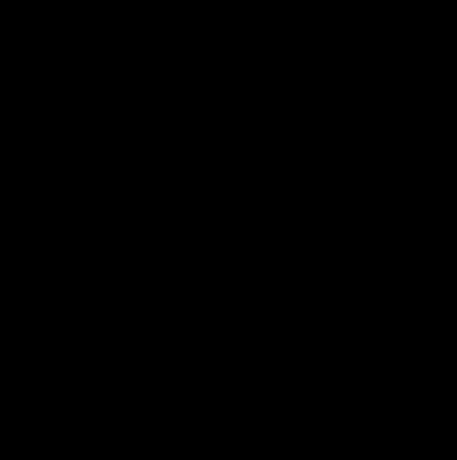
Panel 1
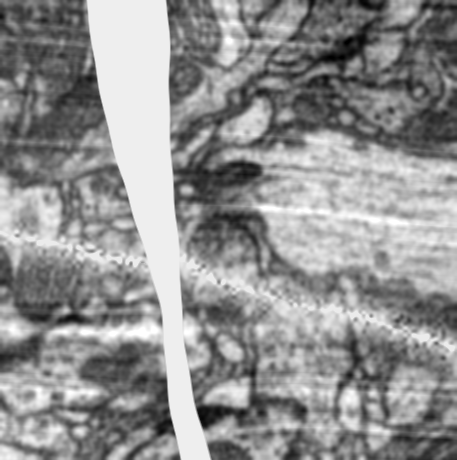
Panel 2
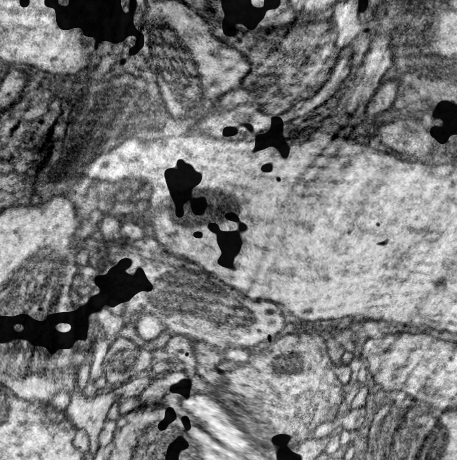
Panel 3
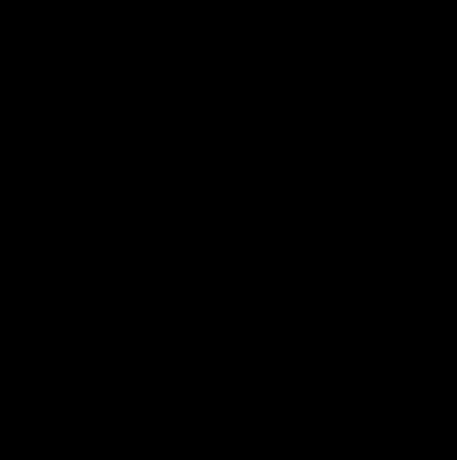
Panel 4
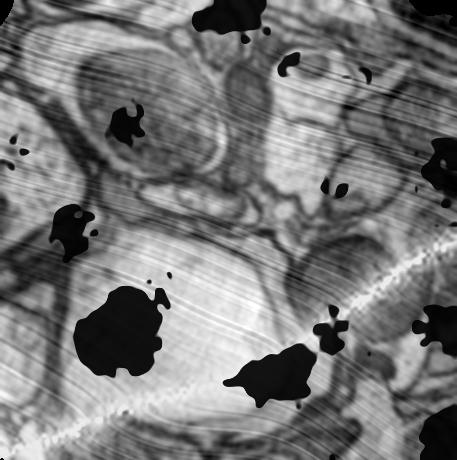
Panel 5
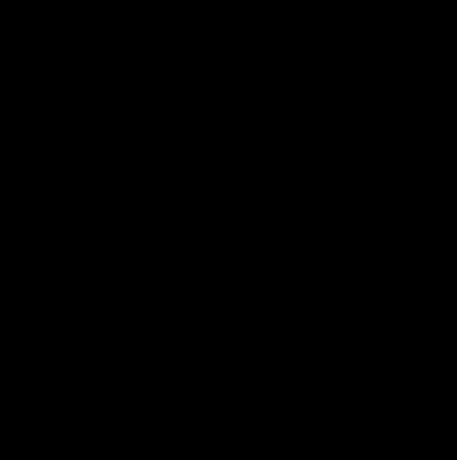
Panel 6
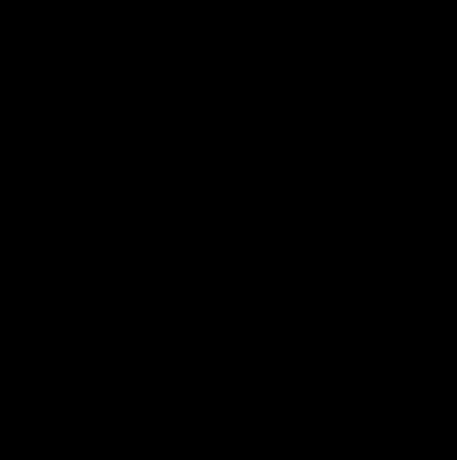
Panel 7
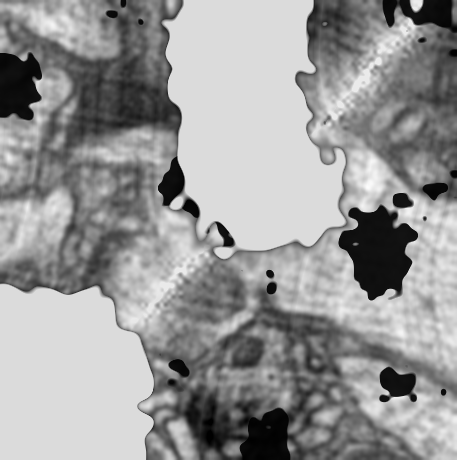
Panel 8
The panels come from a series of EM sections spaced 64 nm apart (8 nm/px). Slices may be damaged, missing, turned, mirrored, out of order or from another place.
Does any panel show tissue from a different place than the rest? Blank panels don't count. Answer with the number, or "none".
5

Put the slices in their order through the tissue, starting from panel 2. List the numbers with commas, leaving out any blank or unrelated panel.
2, 3, 8

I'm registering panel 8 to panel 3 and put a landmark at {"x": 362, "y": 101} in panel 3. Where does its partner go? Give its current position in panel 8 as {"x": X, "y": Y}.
{"x": 394, "y": 113}

